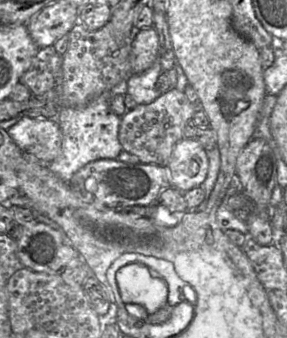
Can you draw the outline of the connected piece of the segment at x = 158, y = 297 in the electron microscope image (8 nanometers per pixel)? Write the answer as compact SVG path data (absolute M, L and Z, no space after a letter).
M125 265L118 270L116 279L125 304L141 305L149 316L168 306L168 286L165 280L161 277L152 277L146 265Z

